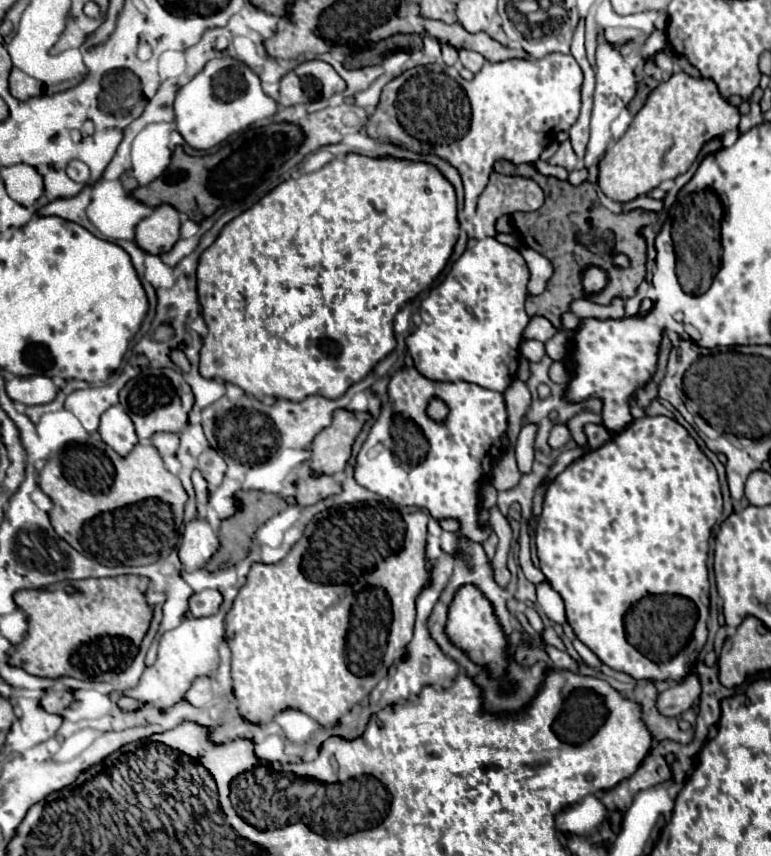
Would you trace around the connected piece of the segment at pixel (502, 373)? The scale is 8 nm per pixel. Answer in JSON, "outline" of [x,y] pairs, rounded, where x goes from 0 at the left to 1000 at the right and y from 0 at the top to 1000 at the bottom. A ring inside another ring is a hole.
{"outline":[[[645,279],[613,282],[608,291],[585,310],[577,326],[556,340],[549,349],[543,368],[546,380],[528,394],[528,408],[536,417],[536,429],[554,443],[562,445],[606,445],[652,459],[671,440],[673,429],[673,401],[678,387],[686,380],[681,366],[686,314],[673,293],[647,284]]]}

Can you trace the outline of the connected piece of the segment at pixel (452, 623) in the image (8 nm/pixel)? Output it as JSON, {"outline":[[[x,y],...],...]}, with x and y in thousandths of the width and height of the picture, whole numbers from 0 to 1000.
{"outline":[[[603,683],[593,690],[593,695],[590,695],[590,700],[582,709],[580,742],[585,744],[585,749],[590,754],[603,758],[616,775],[629,777],[642,791],[652,791],[655,779],[658,779],[658,758],[660,758],[660,754],[658,754],[658,749],[650,739],[650,732],[645,730],[645,725],[639,721],[634,702],[621,693],[621,688],[616,683]]]}

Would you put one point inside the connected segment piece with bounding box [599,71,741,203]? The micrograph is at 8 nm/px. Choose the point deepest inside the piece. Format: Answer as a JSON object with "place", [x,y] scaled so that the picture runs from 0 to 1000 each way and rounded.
{"place":[881,134]}

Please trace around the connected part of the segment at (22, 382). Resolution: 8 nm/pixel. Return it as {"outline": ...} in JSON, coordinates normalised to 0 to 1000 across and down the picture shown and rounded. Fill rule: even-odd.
{"outline":[[[43,438],[43,440],[17,440],[9,447],[9,461],[19,471],[32,473],[53,473],[64,471],[74,461],[74,452],[66,440],[61,438]]]}

